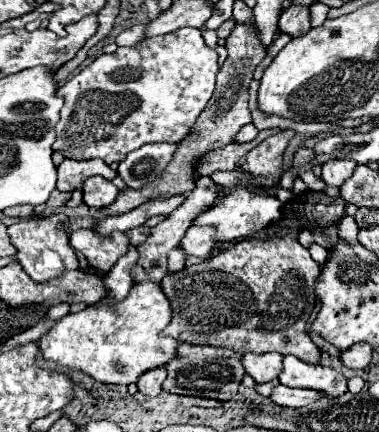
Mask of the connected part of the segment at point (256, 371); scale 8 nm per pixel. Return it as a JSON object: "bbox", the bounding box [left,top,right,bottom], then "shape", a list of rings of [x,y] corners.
{"bbox":[242,353,282,383],"shape":[[[246,353],[242,357],[242,367],[256,383],[268,383],[272,379],[278,379],[282,357],[276,353],[262,353],[262,355]]]}

